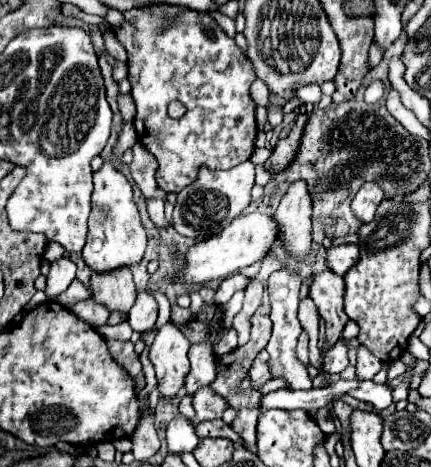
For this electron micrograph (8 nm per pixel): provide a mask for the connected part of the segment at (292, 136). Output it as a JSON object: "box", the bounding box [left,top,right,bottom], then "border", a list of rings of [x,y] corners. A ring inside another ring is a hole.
{"box":[265,116,305,170],"border":[[[299,116],[299,120],[295,122],[295,126],[287,134],[287,138],[277,142],[277,146],[275,146],[271,158],[267,160],[265,166],[277,170],[277,168],[281,168],[281,164],[285,164],[285,160],[289,160],[289,156],[293,156],[293,148],[297,148],[297,140],[301,138],[301,128],[303,126],[305,126],[305,116]]]}

